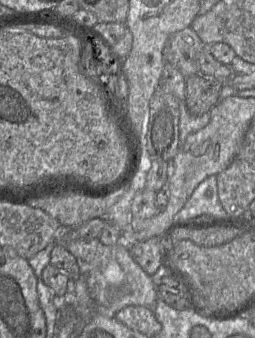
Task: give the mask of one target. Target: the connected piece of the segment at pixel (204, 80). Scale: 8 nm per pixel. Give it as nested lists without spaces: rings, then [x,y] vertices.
[[[201,73],[186,78],[186,105],[196,116],[209,112],[219,102],[223,83]]]

